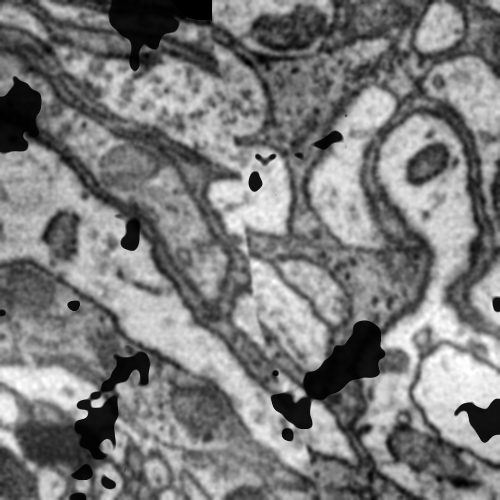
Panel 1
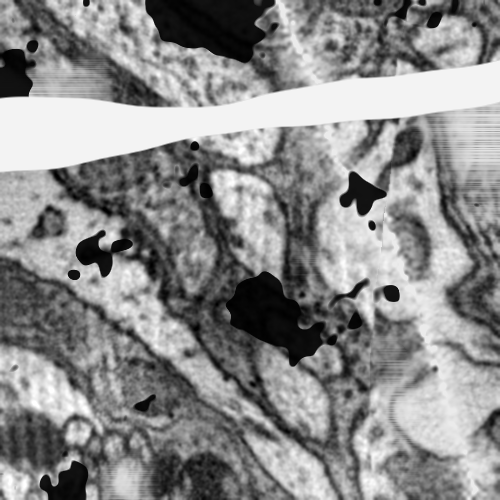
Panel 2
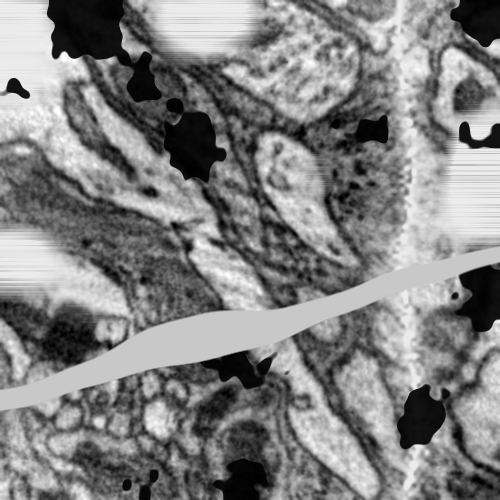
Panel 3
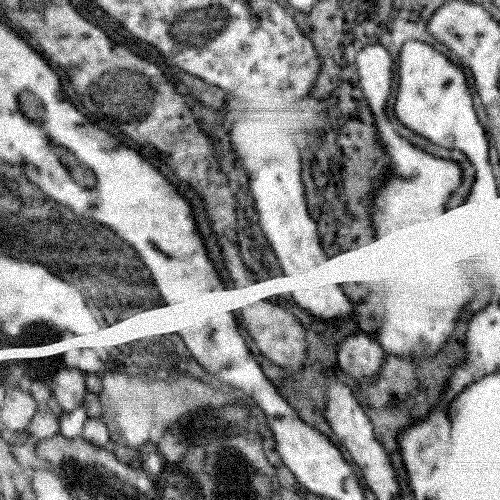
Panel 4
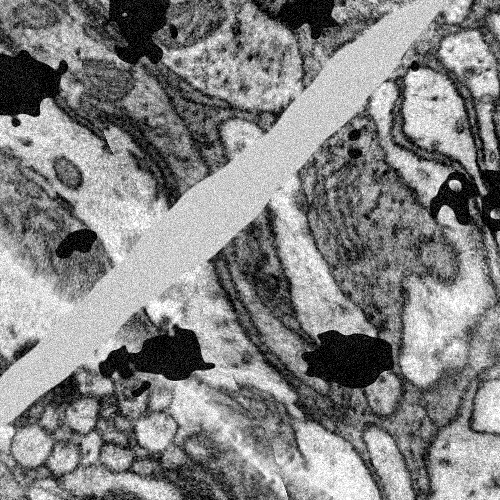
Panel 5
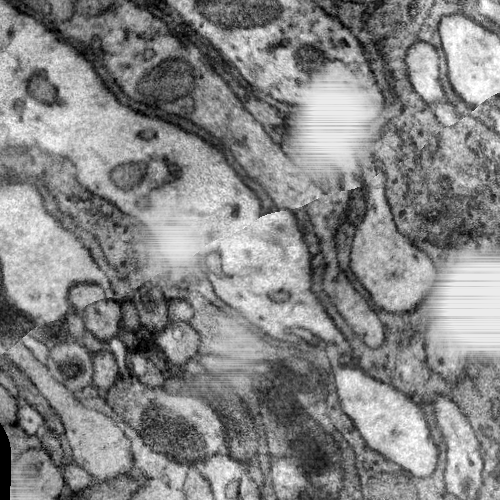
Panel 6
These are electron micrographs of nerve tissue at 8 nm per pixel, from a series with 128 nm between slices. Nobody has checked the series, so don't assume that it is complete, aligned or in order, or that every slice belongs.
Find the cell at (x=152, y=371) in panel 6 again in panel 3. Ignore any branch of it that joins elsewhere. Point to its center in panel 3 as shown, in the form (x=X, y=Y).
(x=121, y=422)

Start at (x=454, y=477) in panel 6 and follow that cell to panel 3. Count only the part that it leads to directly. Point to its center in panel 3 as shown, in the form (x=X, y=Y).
(x=366, y=401)

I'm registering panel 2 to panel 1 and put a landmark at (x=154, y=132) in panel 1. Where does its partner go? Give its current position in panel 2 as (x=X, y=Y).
(x=112, y=75)

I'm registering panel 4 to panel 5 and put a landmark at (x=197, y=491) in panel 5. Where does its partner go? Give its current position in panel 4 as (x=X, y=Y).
(x=171, y=476)

